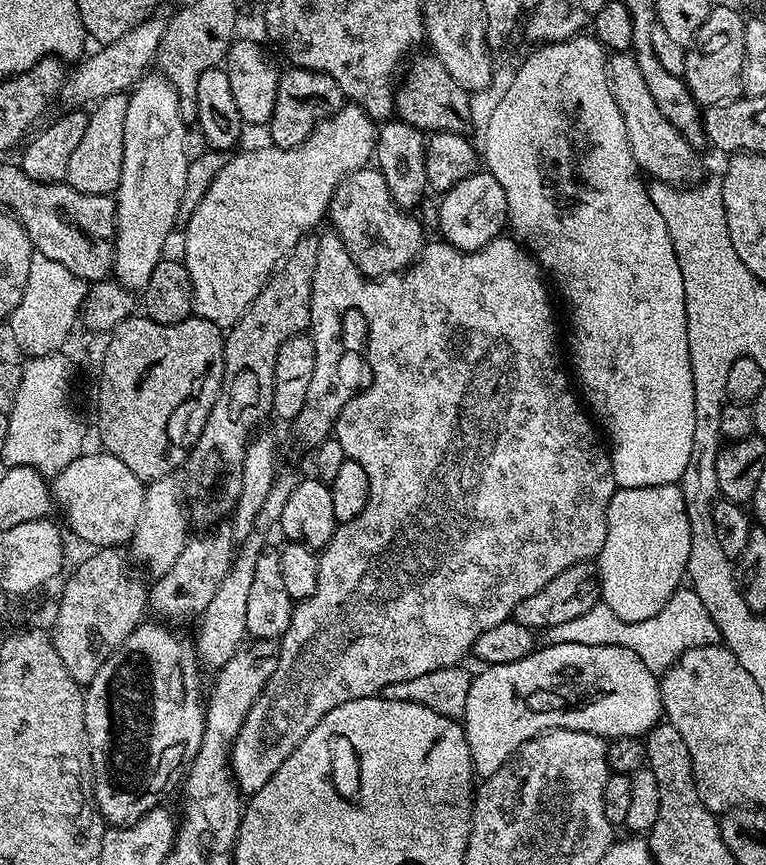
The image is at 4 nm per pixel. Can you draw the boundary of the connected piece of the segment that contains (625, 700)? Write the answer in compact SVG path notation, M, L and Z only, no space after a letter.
M578 642L548 644L537 647L536 651L518 662L494 664L480 671L484 672L477 676L475 673L468 685L462 717L466 742L470 746L472 771L480 778L493 776L525 742L553 728L589 732L605 738L643 737L662 720L657 673L651 672L634 650L626 650L622 646L582 646Z

